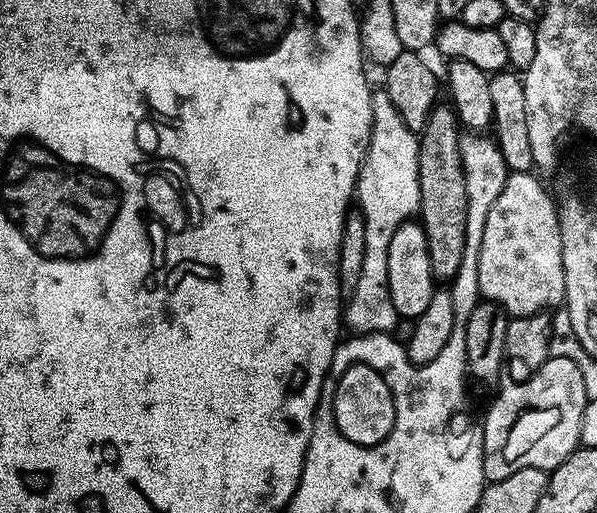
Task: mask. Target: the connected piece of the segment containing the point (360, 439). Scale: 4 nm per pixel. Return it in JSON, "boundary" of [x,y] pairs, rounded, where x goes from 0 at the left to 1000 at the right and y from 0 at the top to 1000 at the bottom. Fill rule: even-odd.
{"boundary":[[[586,708],[568,727],[556,727],[553,743],[564,750],[553,801],[563,834],[576,852],[603,869],[631,867],[650,852],[658,836],[660,762],[655,749],[643,739],[638,721],[618,715],[615,710]]]}

